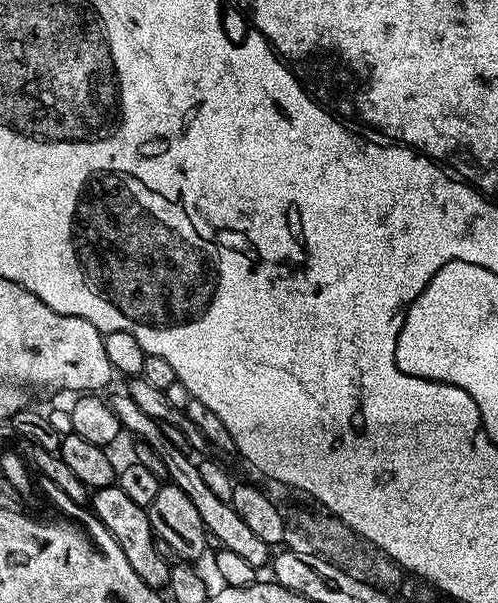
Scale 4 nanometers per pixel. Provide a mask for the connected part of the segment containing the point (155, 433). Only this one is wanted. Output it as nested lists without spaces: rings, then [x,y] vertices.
[[[120,391],[108,398],[108,403],[113,408],[113,414],[115,419],[119,419],[122,430],[126,434],[134,433],[134,438],[137,441],[142,441],[145,444],[149,444],[161,459],[167,471],[167,477],[172,484],[179,487],[179,491],[185,492],[187,499],[191,499],[192,505],[199,511],[199,519],[203,519],[205,524],[205,532],[210,538],[213,537],[218,542],[216,543],[220,548],[227,551],[235,551],[235,555],[241,556],[246,563],[251,563],[251,567],[255,570],[264,570],[263,567],[267,565],[267,562],[271,557],[270,546],[263,543],[263,539],[258,539],[256,535],[247,528],[247,523],[243,523],[243,519],[239,519],[239,515],[235,515],[232,504],[230,502],[224,502],[218,498],[207,487],[206,483],[203,483],[203,478],[200,474],[200,467],[198,462],[194,460],[188,452],[180,450],[179,447],[175,447],[175,443],[168,438],[166,433],[166,426],[161,423],[160,420],[150,417],[146,414],[135,400],[126,391]]]

